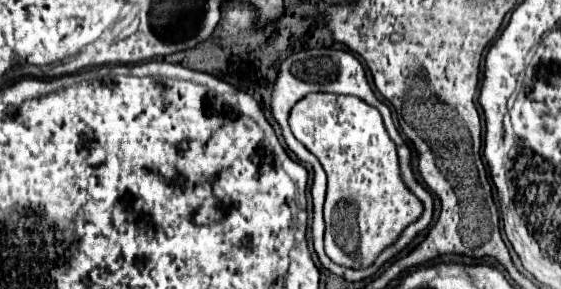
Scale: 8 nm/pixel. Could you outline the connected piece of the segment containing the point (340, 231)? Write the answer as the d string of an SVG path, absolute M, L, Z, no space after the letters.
M309 93L291 109L289 125L297 141L301 141L319 159L327 173L325 253L331 261L351 269L369 267L379 251L383 251L389 243L395 243L397 235L423 211L421 201L401 183L395 143L389 139L379 111L375 107L369 107L359 97Z

